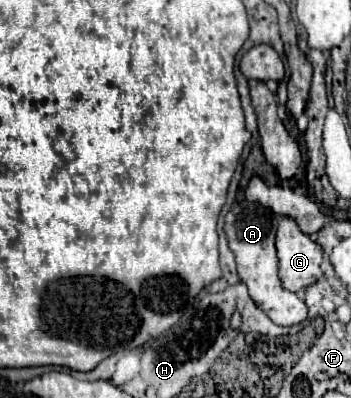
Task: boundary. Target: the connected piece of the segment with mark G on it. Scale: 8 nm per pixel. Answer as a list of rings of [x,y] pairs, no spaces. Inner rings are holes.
[[[281,219],[275,245],[279,257],[279,277],[287,291],[301,291],[323,277],[321,245],[305,235],[295,219]]]

